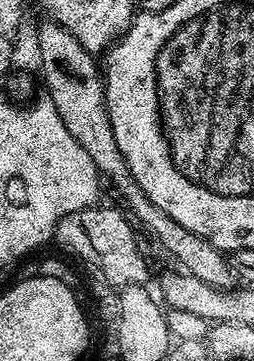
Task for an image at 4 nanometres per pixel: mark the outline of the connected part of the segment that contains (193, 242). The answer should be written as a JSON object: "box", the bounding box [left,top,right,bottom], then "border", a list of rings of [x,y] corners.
{"box":[36,19,238,290],"border":[[[44,19],[44,22],[37,27],[36,45],[40,48],[40,73],[44,76],[43,92],[54,103],[58,115],[62,115],[62,123],[66,123],[66,131],[70,131],[70,135],[74,135],[74,139],[82,143],[86,155],[94,159],[96,170],[107,180],[109,177],[113,187],[124,196],[129,209],[127,212],[137,222],[140,220],[160,240],[161,247],[180,264],[177,266],[183,272],[202,279],[202,283],[210,283],[216,289],[231,290],[237,284],[238,278],[232,272],[229,258],[206,239],[194,235],[194,231],[186,231],[182,223],[174,223],[174,219],[170,219],[166,211],[154,207],[154,203],[146,199],[146,195],[130,175],[122,159],[122,151],[118,151],[118,143],[114,143],[108,104],[104,102],[104,81],[101,70],[100,73],[96,70],[97,58],[87,53],[82,43],[78,43],[78,39],[74,39],[74,35],[66,31],[66,27],[51,19]]]}

